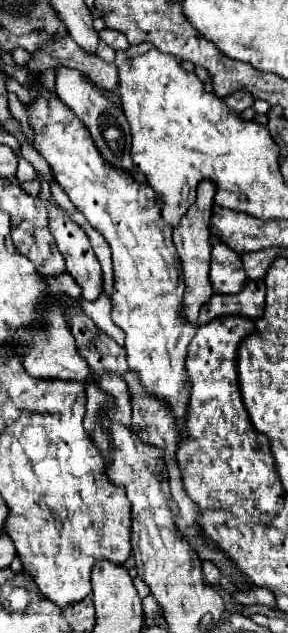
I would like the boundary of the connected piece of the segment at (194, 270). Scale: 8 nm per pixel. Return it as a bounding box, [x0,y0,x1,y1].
[173,181,217,323]

